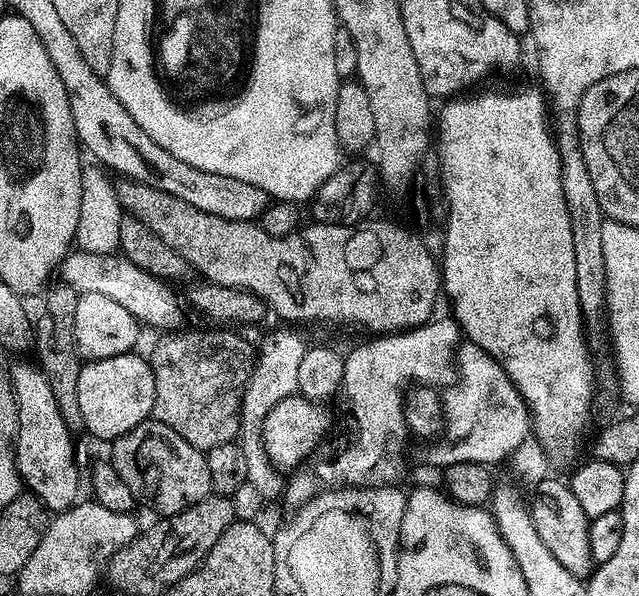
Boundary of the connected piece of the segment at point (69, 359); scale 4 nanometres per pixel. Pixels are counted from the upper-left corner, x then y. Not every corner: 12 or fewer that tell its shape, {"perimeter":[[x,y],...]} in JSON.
{"perimeter":[[56,283],[34,321],[35,360],[73,431],[78,408],[74,314],[80,294]]}

